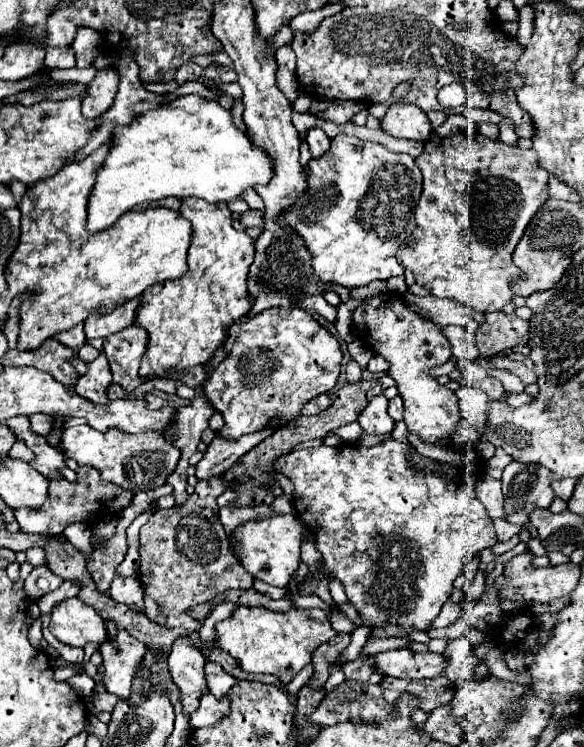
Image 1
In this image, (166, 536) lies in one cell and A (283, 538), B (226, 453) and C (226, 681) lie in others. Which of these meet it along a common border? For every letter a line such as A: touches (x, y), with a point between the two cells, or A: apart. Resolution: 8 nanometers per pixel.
A: touches (243, 564)
B: touches (211, 477)
C: apart

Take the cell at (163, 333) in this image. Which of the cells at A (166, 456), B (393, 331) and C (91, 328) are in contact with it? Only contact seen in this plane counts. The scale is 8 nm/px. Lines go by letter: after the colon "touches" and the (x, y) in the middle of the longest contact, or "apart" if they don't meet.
A: apart
B: apart
C: touches (139, 308)

